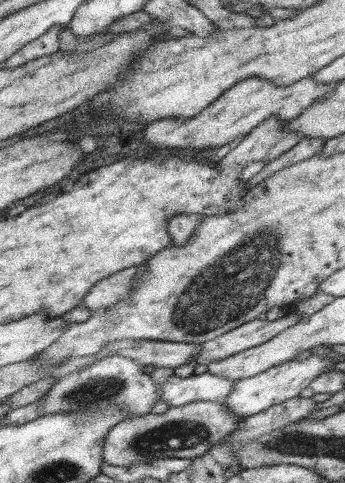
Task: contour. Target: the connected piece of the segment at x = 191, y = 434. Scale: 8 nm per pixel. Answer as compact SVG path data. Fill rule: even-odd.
M193 402L179 407L170 407L161 414L153 412L127 418L114 425L103 442L103 461L114 466L149 463L165 458L195 459L215 445L242 423L222 402Z

